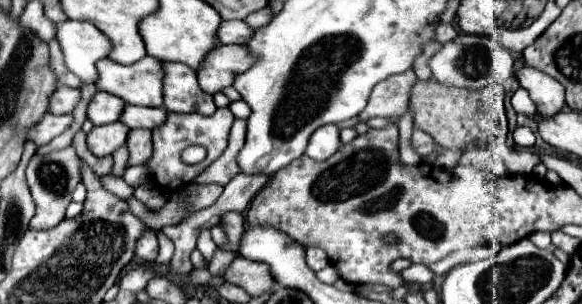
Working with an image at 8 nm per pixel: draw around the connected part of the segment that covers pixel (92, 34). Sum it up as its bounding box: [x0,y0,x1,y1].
[55,19,111,83]

